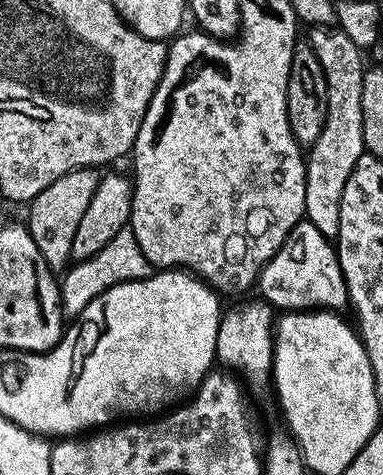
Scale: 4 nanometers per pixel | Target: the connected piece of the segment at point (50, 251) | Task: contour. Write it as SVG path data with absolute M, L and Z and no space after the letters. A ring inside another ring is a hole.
M77 168L64 174L64 178L56 178L52 186L40 190L40 194L36 194L36 198L29 201L30 217L25 217L24 223L49 268L65 269L71 263L72 238L76 235L83 214L88 211L88 202L92 202L92 194L96 194L99 179L99 173L95 169Z

